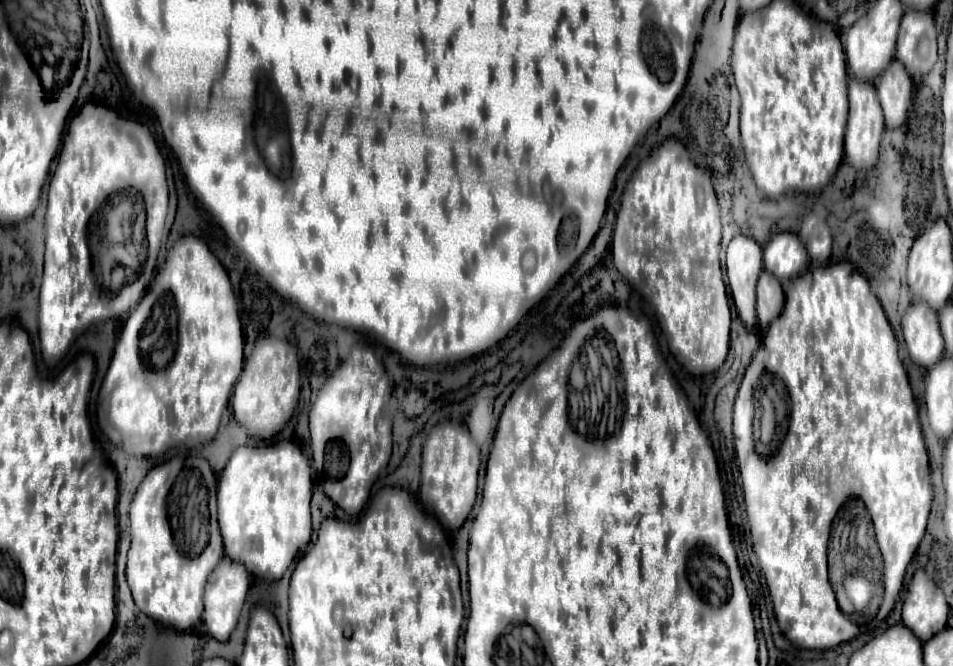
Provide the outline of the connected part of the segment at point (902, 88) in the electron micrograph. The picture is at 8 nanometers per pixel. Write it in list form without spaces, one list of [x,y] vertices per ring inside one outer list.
[[[894,61],[890,67],[878,77],[876,91],[880,105],[884,109],[884,121],[888,129],[898,129],[906,123],[908,107],[912,99],[912,79],[902,63]]]

